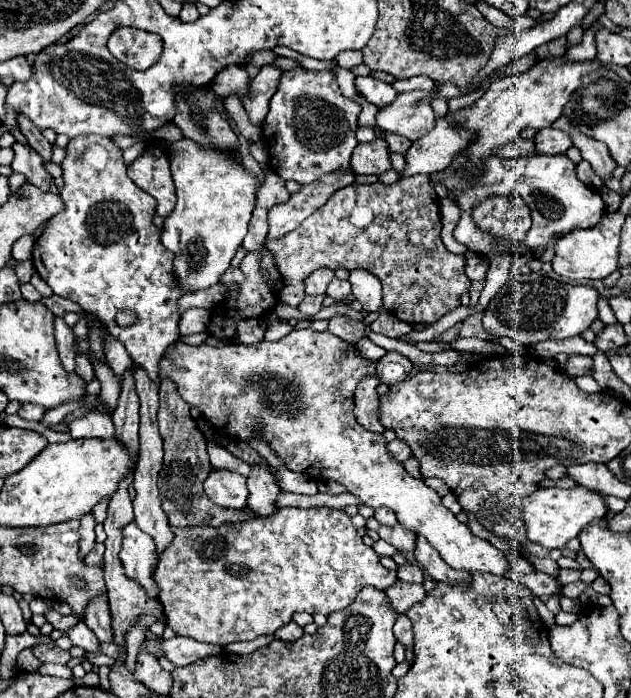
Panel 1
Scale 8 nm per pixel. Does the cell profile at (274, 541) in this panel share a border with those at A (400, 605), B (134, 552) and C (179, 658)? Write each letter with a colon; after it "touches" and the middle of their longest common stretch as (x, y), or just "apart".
A: touches (390, 586)
B: touches (154, 577)
C: touches (199, 640)

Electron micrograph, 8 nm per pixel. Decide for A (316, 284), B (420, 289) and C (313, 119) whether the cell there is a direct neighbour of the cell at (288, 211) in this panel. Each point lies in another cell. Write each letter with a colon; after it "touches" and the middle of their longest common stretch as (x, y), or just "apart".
A: apart
B: touches (311, 214)
C: touches (324, 174)

